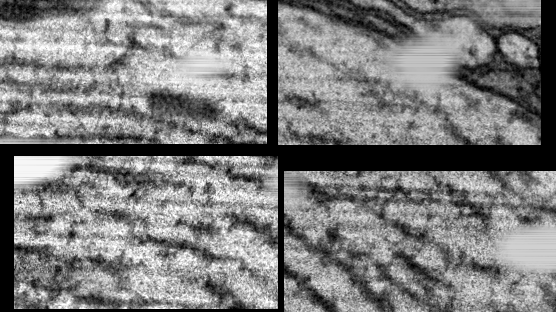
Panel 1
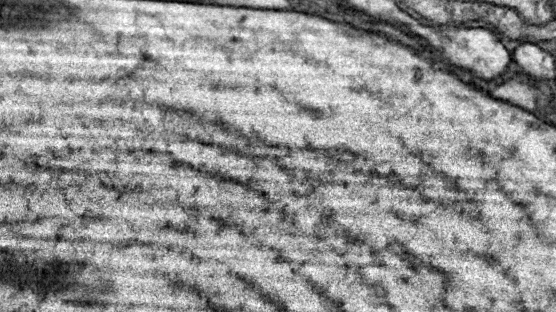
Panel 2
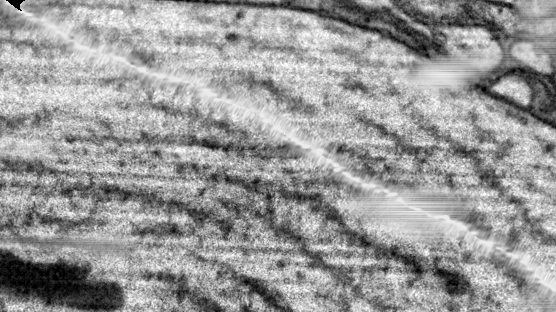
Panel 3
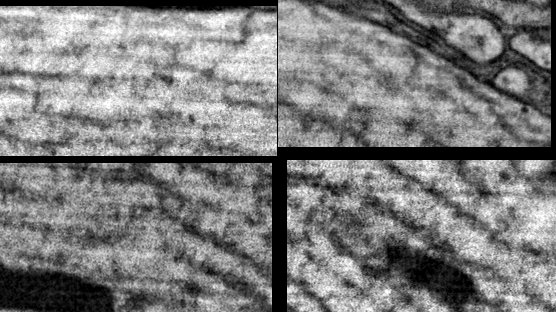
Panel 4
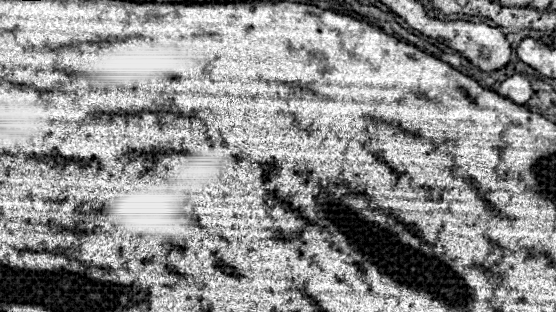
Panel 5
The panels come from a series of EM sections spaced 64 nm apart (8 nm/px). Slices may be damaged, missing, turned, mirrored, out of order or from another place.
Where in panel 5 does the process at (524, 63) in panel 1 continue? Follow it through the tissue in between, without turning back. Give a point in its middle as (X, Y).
(534, 53)

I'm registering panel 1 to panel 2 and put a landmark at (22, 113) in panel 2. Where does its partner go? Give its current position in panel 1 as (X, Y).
(10, 100)

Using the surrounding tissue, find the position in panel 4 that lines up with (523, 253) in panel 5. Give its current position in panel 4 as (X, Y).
(531, 257)

